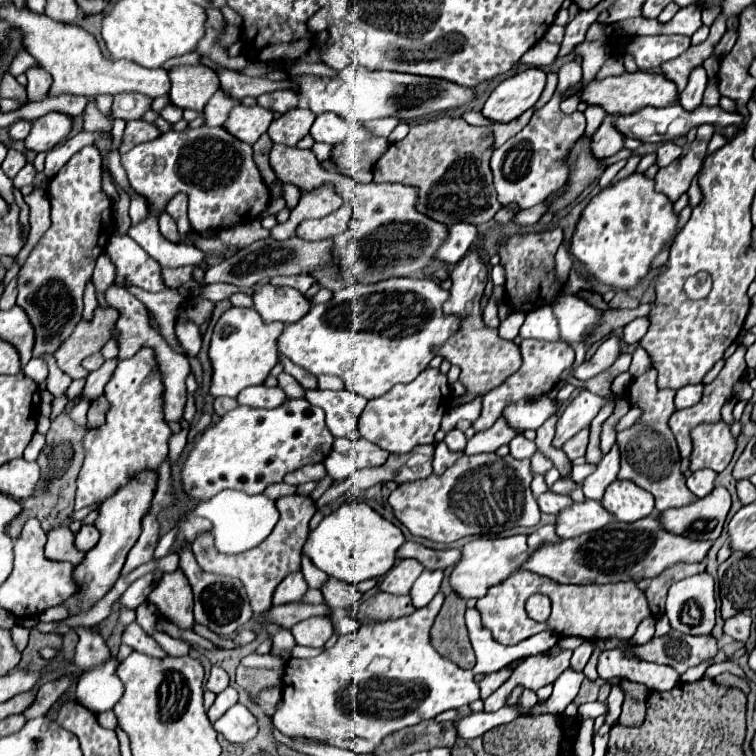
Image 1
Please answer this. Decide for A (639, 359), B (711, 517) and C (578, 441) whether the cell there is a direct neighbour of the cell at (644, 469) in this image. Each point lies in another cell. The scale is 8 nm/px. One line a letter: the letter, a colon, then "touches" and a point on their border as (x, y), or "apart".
A: touches (644, 373)
B: touches (677, 506)
C: apart

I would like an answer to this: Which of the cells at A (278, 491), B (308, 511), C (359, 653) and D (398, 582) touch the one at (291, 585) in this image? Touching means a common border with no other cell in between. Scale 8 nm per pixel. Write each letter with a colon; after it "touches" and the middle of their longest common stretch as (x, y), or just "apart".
A: apart
B: touches (281, 581)
C: apart
D: apart

